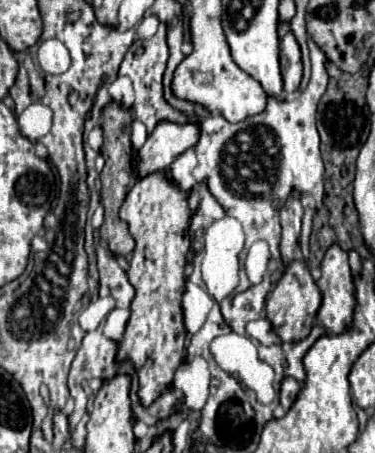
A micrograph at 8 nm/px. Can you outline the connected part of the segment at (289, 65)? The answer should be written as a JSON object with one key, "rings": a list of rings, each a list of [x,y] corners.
{"rings":[[[287,32],[281,40],[281,52],[279,52],[279,60],[281,60],[281,76],[283,76],[283,90],[287,94],[295,92],[299,88],[301,82],[301,52],[299,52],[299,44],[295,40],[295,36],[291,32]]]}

